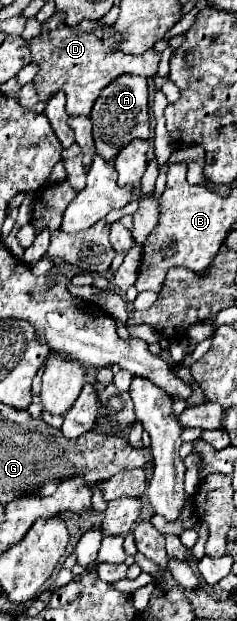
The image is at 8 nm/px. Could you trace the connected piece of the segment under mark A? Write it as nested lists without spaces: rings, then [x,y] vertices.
[[[121,74],[105,86],[101,96],[95,100],[91,110],[93,120],[93,140],[97,154],[105,160],[115,160],[117,154],[137,136],[149,136],[149,114],[147,114],[147,80],[133,74]]]

